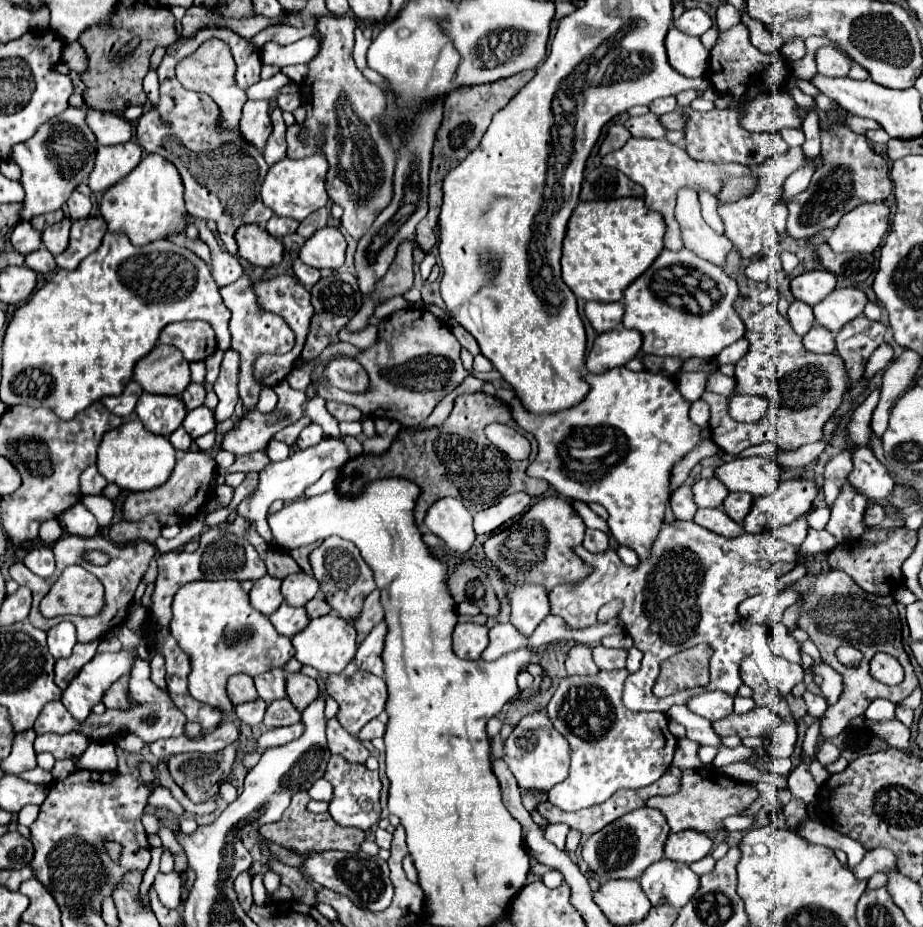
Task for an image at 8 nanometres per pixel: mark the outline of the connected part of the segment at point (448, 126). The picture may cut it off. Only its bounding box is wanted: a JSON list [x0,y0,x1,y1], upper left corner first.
[417,71,535,253]

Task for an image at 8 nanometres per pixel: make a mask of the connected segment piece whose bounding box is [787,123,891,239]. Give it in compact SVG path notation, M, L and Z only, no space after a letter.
M845 123L839 125L839 135L821 135L823 165L815 171L807 191L789 199L787 231L795 239L807 239L823 229L833 229L839 219L861 203L885 201L891 193L887 159L871 149L865 135L853 133Z

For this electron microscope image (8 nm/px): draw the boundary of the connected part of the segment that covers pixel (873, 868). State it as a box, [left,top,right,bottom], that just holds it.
[849,849,897,879]

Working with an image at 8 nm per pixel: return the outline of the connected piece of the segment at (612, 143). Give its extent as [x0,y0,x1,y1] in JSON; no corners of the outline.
[599,125,631,155]

